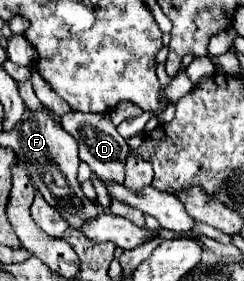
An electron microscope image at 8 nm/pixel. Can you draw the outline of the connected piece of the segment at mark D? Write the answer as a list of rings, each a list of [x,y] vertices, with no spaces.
[[[69,112],[69,114],[61,116],[61,124],[69,134],[75,136],[75,140],[79,144],[79,158],[89,164],[89,168],[95,172],[95,176],[99,180],[113,180],[113,182],[125,180],[125,158],[127,158],[129,146],[127,146],[125,138],[117,132],[117,126],[111,122],[109,114]]]

